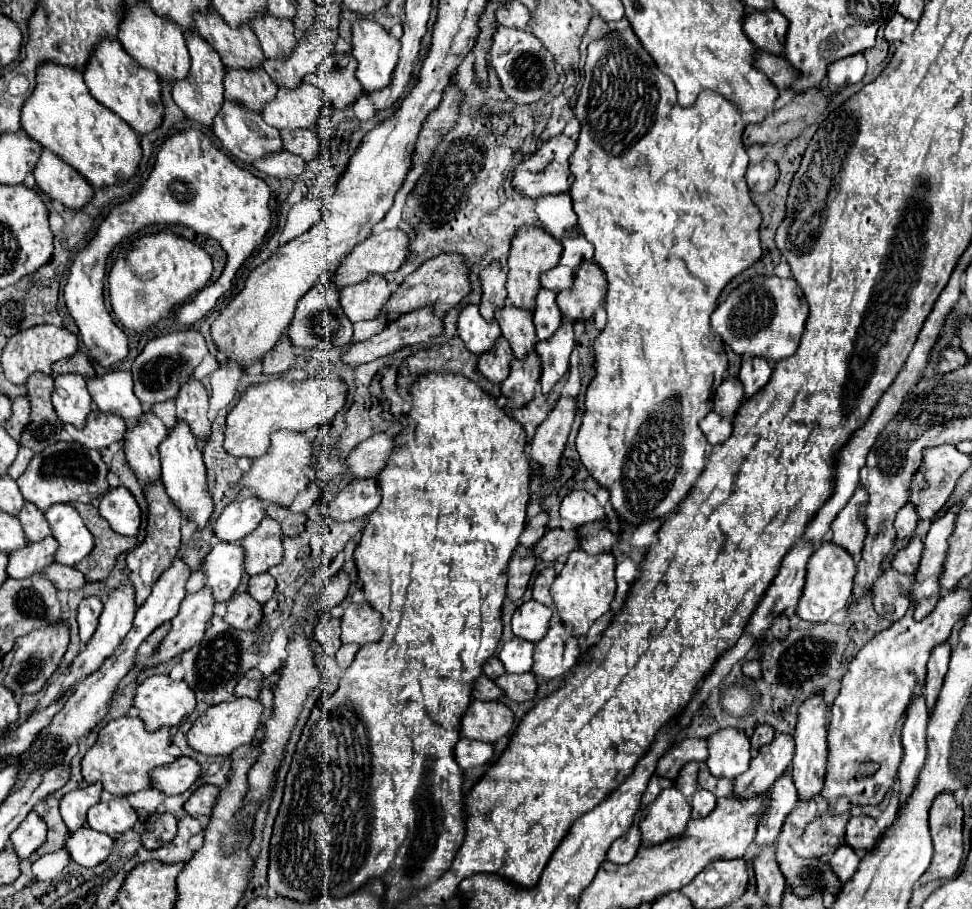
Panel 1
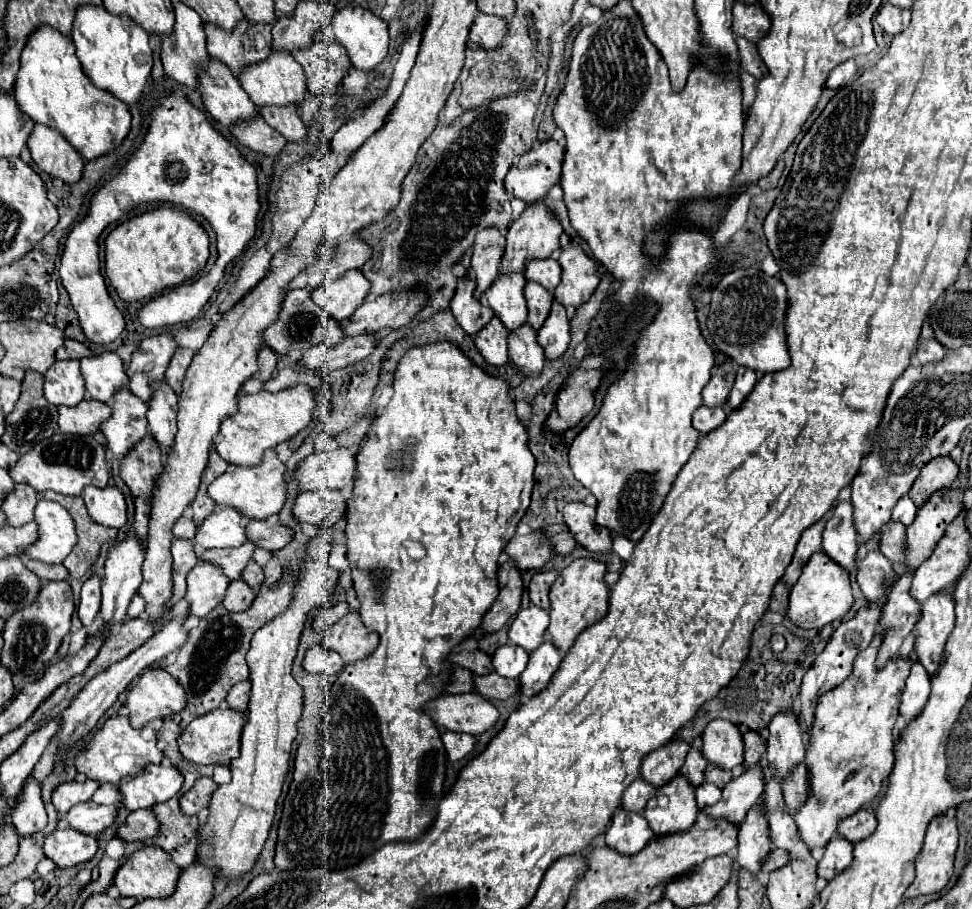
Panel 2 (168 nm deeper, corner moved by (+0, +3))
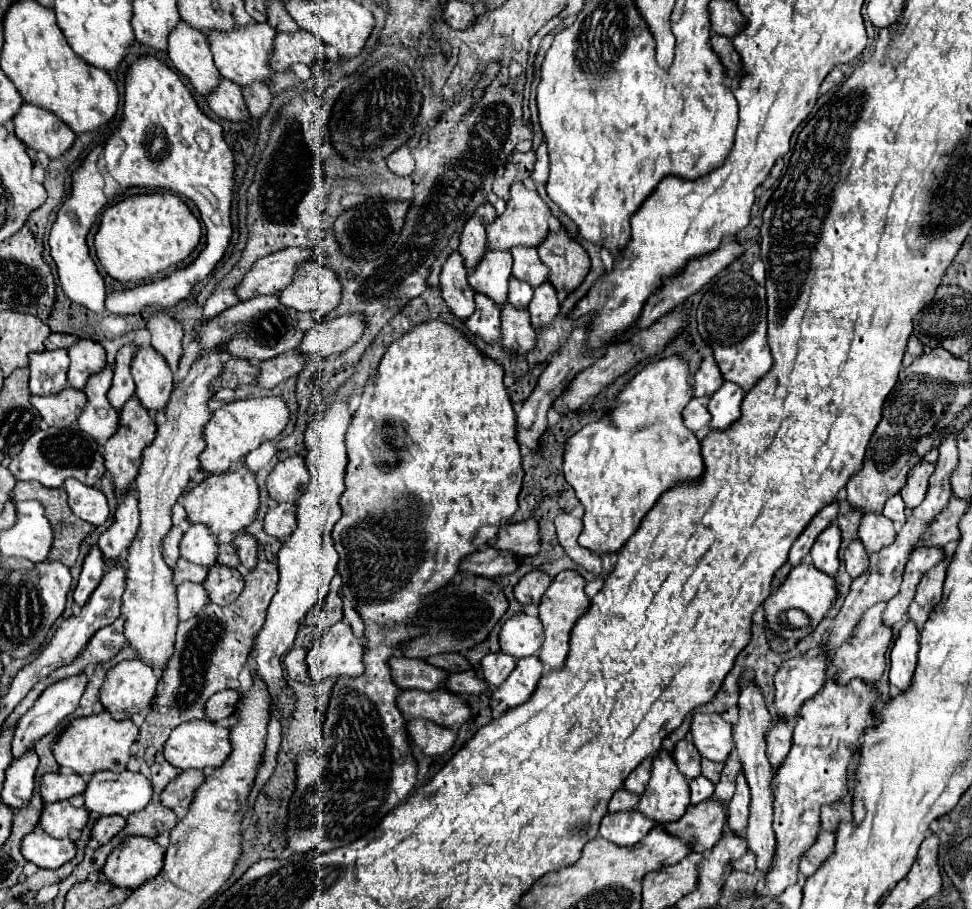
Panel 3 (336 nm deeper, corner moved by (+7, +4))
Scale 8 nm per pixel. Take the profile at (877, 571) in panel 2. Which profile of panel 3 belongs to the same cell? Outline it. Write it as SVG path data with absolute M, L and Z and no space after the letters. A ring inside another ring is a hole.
M852 540L848 544L848 548L844 550L844 566L846 566L848 574L852 578L858 578L866 570L866 564L868 564L868 554L862 548L862 542L860 540Z

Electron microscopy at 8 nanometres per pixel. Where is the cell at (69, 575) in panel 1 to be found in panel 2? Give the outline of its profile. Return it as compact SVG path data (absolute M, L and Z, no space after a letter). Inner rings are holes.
M27 559L25 565L41 579L41 581L65 581L69 577L69 571L65 569L65 565L47 565L41 561L33 561Z

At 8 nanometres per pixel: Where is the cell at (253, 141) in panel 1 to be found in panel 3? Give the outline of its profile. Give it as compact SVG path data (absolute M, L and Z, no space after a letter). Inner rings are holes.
M184 20L168 34L168 56L174 68L186 74L200 94L208 94L218 84L220 72L214 68L204 32L192 28Z

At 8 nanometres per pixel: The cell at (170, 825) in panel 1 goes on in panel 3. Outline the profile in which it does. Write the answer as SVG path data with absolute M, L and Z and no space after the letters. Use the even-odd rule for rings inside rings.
M102 816L92 826L92 838L98 840L98 844L106 844L124 826L126 826L126 818L122 818L122 816Z

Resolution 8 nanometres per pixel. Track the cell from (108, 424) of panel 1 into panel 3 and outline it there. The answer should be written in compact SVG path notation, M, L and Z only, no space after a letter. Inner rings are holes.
M64 388L52 396L30 396L30 404L40 412L42 420L54 428L68 428L76 422L78 412L86 406L82 390Z

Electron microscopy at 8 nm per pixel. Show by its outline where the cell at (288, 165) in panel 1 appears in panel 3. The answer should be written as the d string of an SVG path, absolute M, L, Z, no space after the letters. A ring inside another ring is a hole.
M220 76L218 86L206 96L208 106L222 118L226 120L242 120L242 118L250 118L250 114L246 112L246 104L242 98L242 90L238 88L238 84L226 80Z

